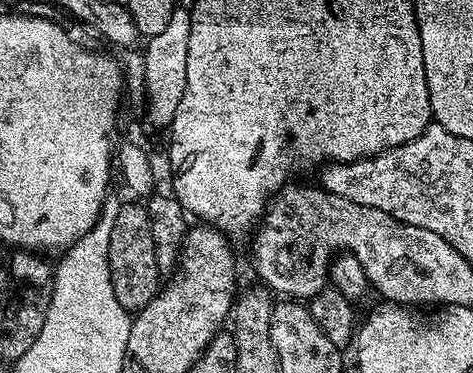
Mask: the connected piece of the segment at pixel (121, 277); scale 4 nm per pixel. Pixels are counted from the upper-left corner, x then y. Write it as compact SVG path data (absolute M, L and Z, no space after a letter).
M143 204L120 205L116 210L114 227L110 227L108 266L114 283L114 299L122 303L129 314L135 315L154 299L162 288L162 274L154 251L154 235L150 231L148 210Z

